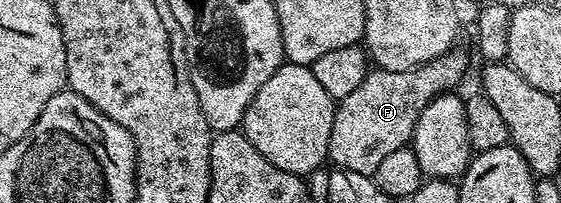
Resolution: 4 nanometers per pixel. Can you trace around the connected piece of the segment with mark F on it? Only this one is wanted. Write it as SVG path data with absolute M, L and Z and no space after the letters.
M455 51L448 52L437 58L436 61L428 61L426 65L418 65L416 69L385 71L376 68L374 71L368 72L361 87L357 87L357 91L352 91L350 95L345 95L345 99L335 106L333 131L329 135L329 147L327 148L330 164L349 172L373 175L377 171L381 159L387 158L390 153L404 148L410 142L411 134L415 131L415 124L424 107L433 98L454 90L455 84L462 77L463 61L455 54Z

